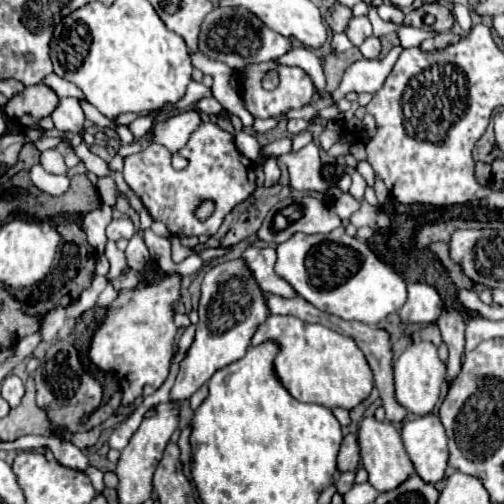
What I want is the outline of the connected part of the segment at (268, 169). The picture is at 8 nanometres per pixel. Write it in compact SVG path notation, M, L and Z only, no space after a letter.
M268 159L268 161L264 163L264 175L266 175L264 187L270 187L270 185L278 183L278 179L280 179L280 169L278 169L276 159Z

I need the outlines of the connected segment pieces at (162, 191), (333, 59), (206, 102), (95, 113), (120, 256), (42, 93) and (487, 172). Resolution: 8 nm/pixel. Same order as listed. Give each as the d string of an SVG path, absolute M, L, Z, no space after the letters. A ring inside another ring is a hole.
M210 121L202 123L178 153L188 159L188 167L182 171L172 167L172 153L166 147L150 143L140 153L124 159L124 181L142 199L152 219L162 221L168 227L170 235L212 237L220 229L224 217L254 193L254 163L236 151L234 137L230 133L222 131ZM202 201L212 201L216 205L216 211L204 223L196 217L196 209L202 205Z
M352 49L352 57L348 53L348 59L346 55L342 53L330 53L326 59L324 59L324 75L326 75L326 93L330 95L338 85L340 85L340 79L342 79L342 73L346 71L346 67L356 61L360 57L358 49Z
M200 99L198 101L198 111L208 113L208 115L218 115L222 111L222 105L216 99Z
M86 100L80 101L82 110L87 120L92 121L95 125L101 128L109 129L111 127L111 121L104 117L94 106L88 103Z
M114 241L106 243L106 257L110 261L110 271L106 275L106 281L114 281L114 277L118 277L122 273L122 269L126 267L126 259L124 259L124 253L116 247Z
M40 83L40 85L30 85L24 91L20 91L18 95L14 95L12 99L8 99L8 103L2 107L2 111L10 119L20 119L22 115L42 119L42 117L50 115L56 105L58 105L56 93L50 87L46 87L44 83Z
M476 163L476 179L480 185L488 185L492 181L492 169L486 163Z

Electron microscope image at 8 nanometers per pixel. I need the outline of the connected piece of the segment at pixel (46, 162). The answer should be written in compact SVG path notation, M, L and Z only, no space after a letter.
M50 149L50 151L42 151L42 157L40 157L40 163L46 171L50 173L56 173L56 175L66 175L66 163L64 163L64 155L56 149Z

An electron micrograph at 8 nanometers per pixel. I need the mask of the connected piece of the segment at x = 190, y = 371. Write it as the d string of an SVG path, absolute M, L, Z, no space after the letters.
M240 259L220 263L204 275L198 313L200 321L196 325L196 339L186 359L180 363L180 373L170 391L170 403L178 407L188 401L190 395L200 385L204 385L210 375L214 375L214 371L230 365L232 361L238 361L246 353L258 323L268 317L266 303L262 303L262 291Z

